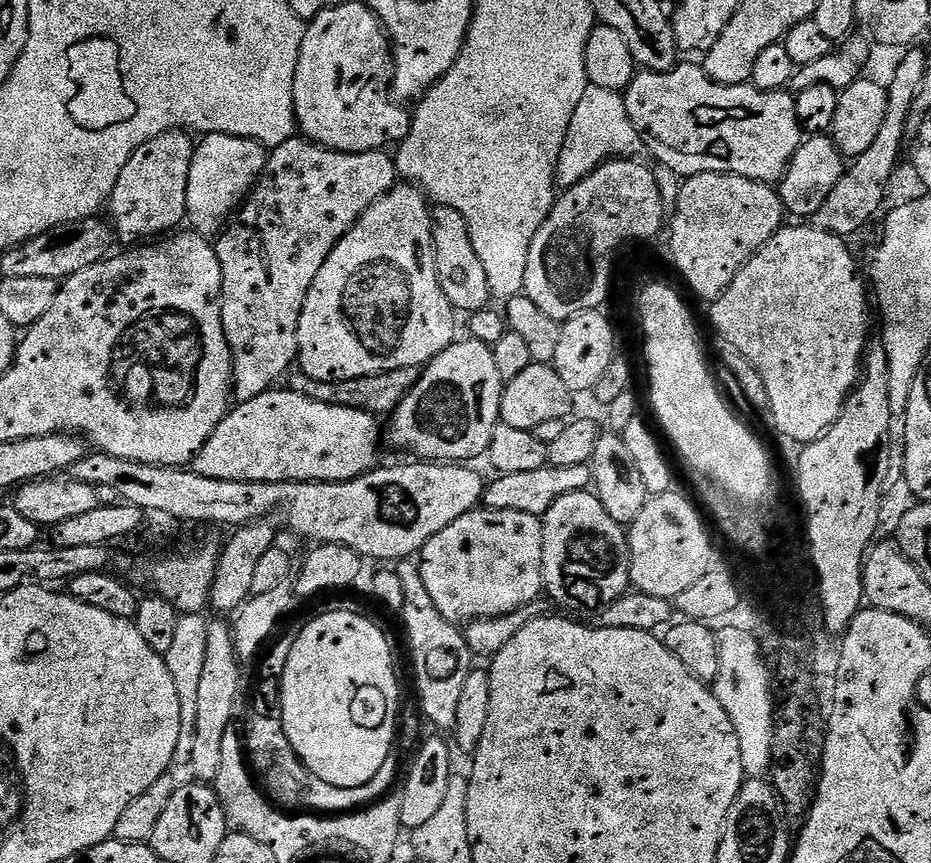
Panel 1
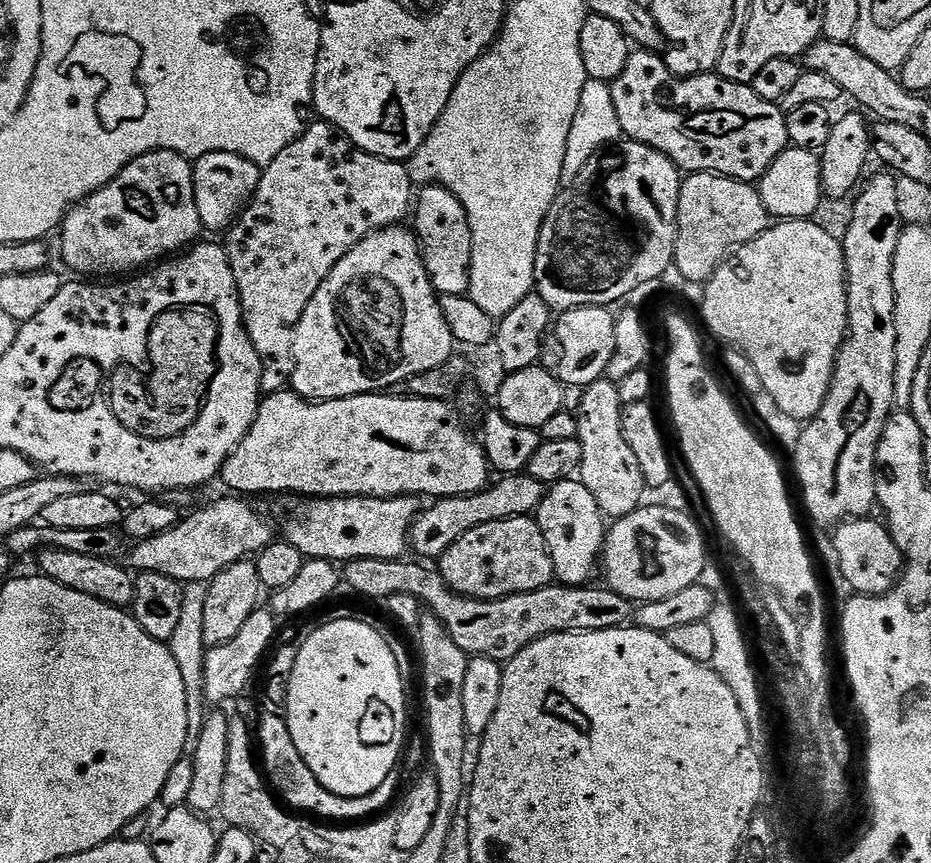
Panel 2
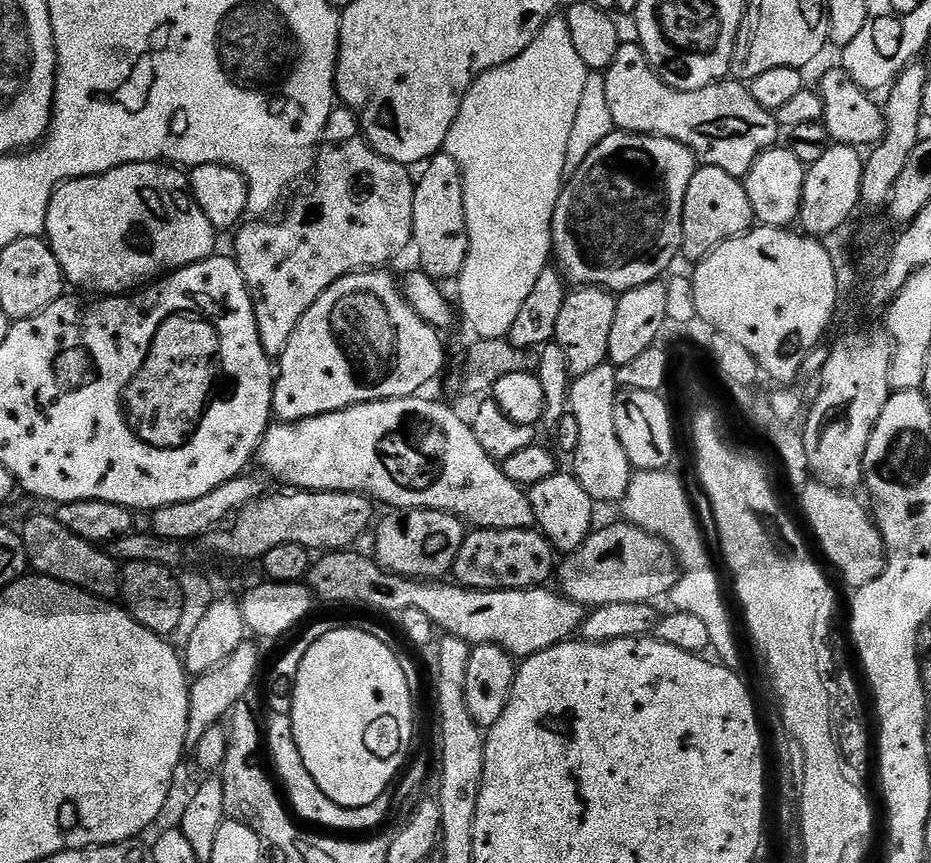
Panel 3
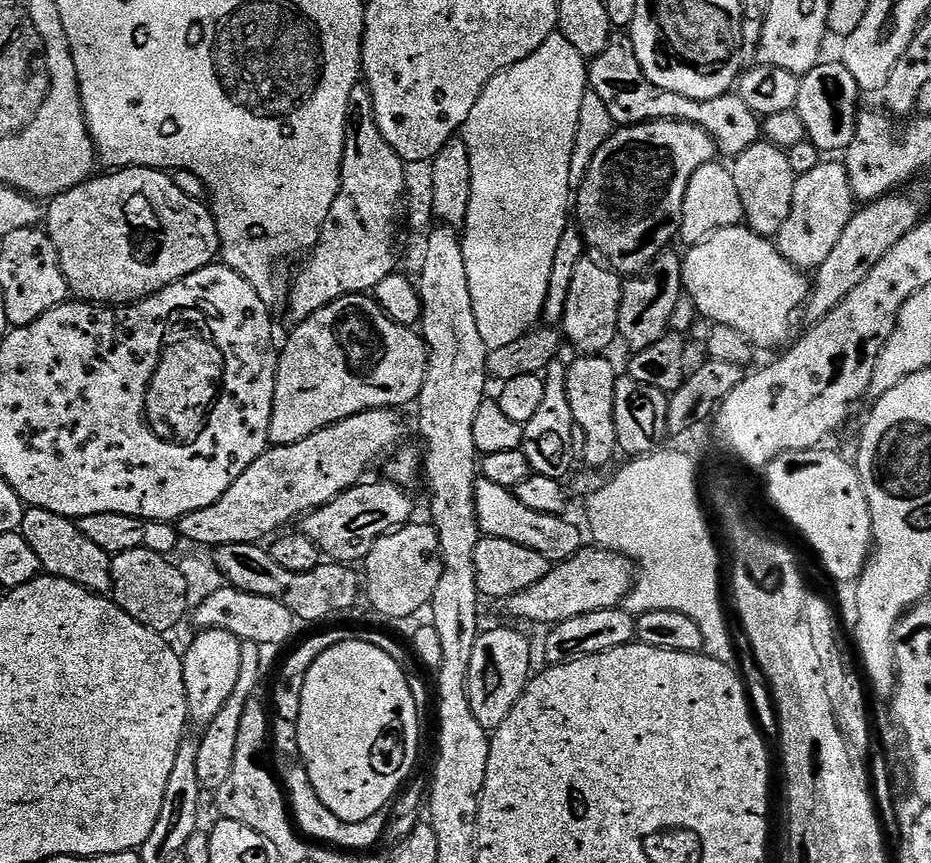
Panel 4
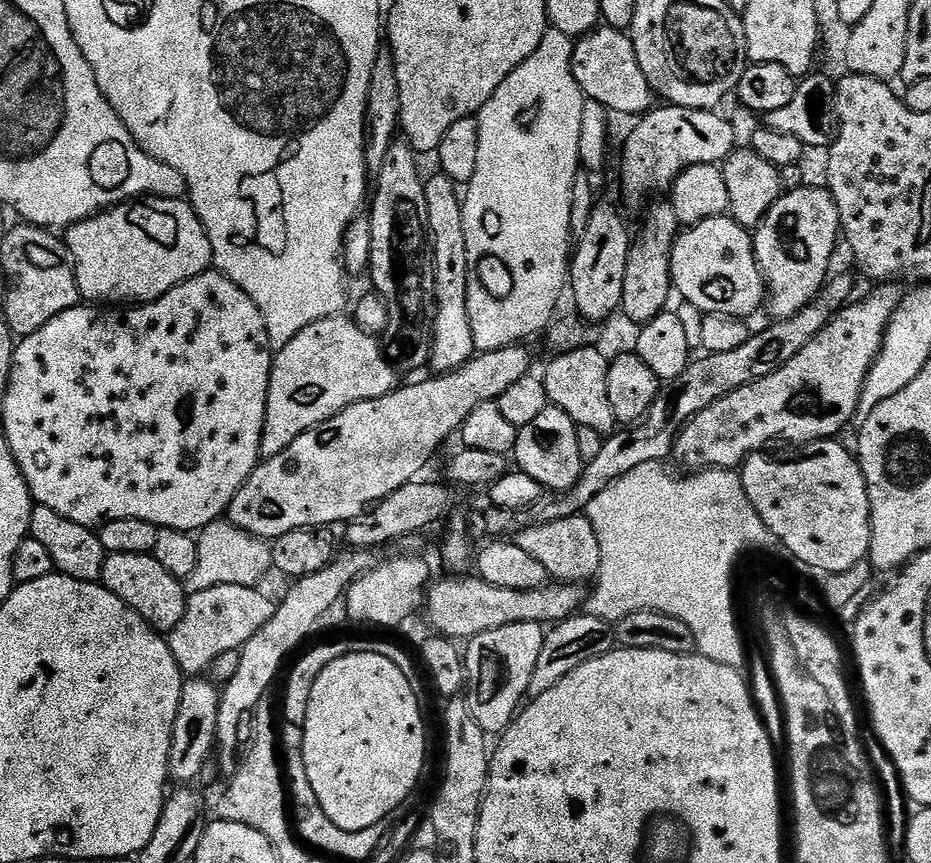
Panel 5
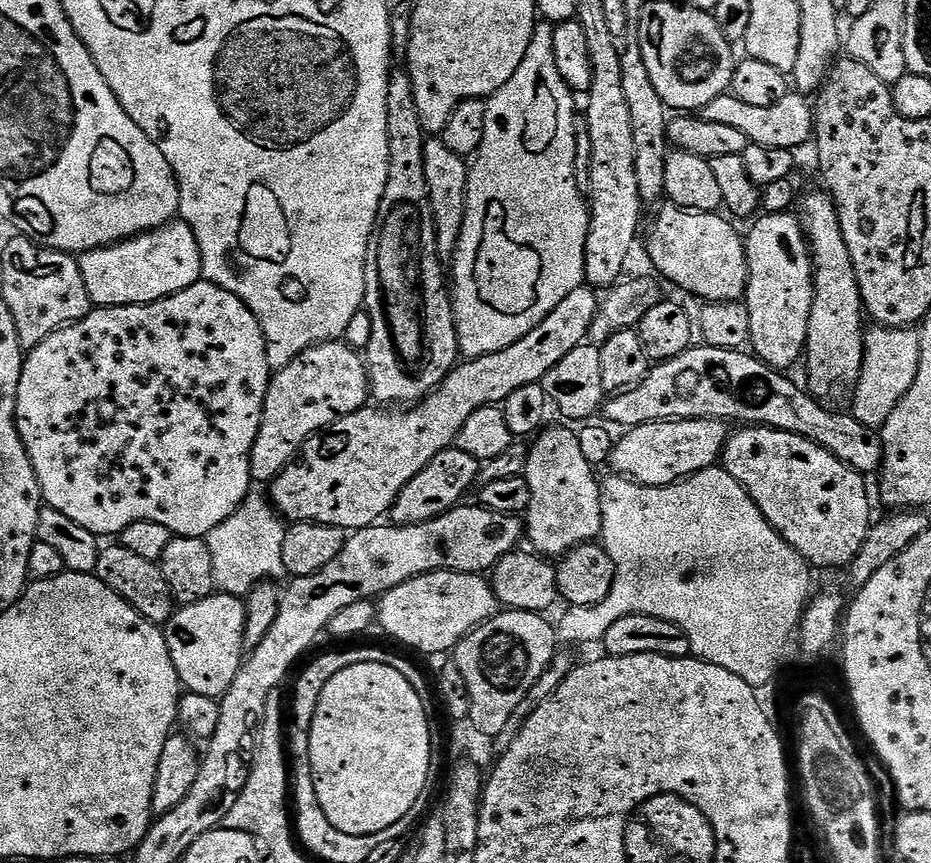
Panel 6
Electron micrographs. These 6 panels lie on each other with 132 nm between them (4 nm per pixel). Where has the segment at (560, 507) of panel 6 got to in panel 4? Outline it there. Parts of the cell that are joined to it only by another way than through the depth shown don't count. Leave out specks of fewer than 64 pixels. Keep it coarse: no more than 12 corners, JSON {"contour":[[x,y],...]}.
{"contour":[[555,359],[546,395],[524,425],[533,473],[563,481],[578,431],[566,398],[568,364]]}

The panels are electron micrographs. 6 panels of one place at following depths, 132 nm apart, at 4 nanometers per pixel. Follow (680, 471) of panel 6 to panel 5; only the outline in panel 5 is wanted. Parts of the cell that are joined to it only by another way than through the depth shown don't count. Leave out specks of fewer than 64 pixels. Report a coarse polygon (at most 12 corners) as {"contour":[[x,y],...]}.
{"contour":[[880,282],[786,366],[676,437],[684,470],[736,470],[775,440],[831,440],[902,288]]}

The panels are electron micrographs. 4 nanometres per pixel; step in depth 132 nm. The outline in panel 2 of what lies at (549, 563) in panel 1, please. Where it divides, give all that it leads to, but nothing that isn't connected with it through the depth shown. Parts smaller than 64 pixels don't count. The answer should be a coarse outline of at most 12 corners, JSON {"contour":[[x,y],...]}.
{"contour":[[576,478],[545,491],[534,519],[562,584],[601,567],[606,517]]}

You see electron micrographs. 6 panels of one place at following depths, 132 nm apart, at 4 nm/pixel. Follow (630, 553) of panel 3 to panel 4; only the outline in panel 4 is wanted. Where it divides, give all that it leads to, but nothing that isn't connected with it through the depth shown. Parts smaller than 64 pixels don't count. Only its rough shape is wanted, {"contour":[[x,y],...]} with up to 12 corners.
{"contour":[[585,546],[502,608],[555,626],[621,607],[632,561]]}

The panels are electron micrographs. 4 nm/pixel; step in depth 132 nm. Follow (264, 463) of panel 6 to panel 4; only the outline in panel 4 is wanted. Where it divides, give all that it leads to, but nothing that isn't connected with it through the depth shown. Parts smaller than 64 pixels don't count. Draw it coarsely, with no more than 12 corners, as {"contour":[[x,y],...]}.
{"contour":[[368,294],[291,329],[268,439],[417,399],[419,331]]}

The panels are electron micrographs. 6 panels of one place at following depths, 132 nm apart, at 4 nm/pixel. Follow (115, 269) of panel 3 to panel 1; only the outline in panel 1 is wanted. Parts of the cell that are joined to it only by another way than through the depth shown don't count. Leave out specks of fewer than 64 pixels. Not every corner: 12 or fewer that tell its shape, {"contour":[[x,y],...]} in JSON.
{"contour":[[184,130],[138,146],[106,205],[115,235],[179,229],[195,153]]}

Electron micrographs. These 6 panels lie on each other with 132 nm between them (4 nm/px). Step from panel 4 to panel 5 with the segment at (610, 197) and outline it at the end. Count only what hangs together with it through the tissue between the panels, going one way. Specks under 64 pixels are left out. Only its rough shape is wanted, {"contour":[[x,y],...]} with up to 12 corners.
{"contour":[[656,106],[620,156],[625,202],[667,193],[737,147],[706,108]]}

